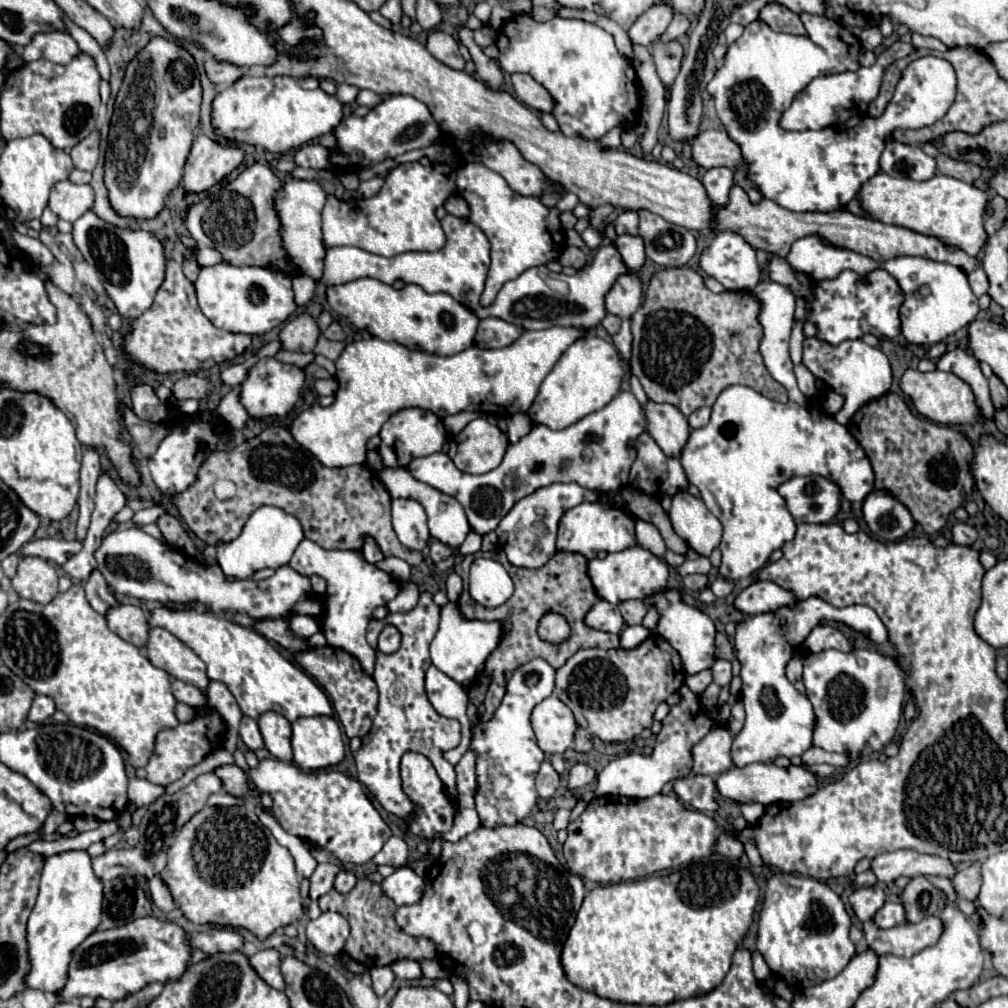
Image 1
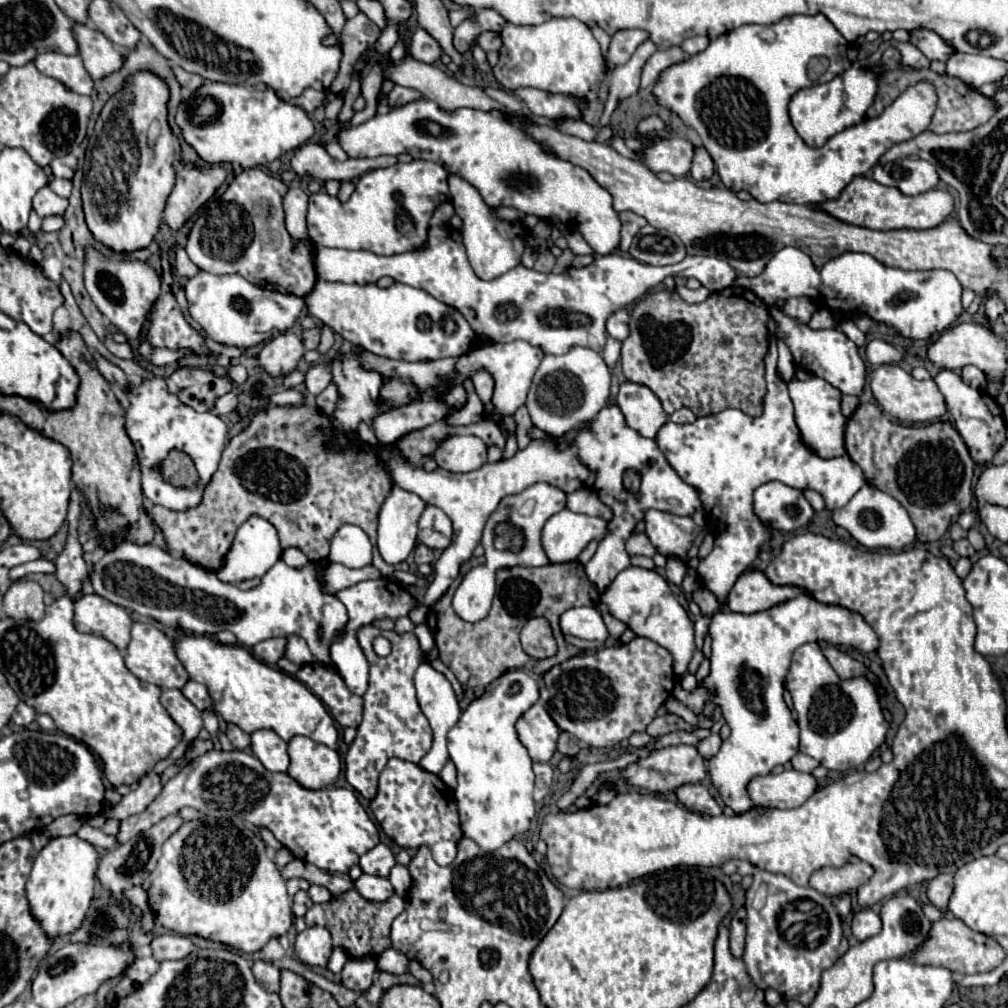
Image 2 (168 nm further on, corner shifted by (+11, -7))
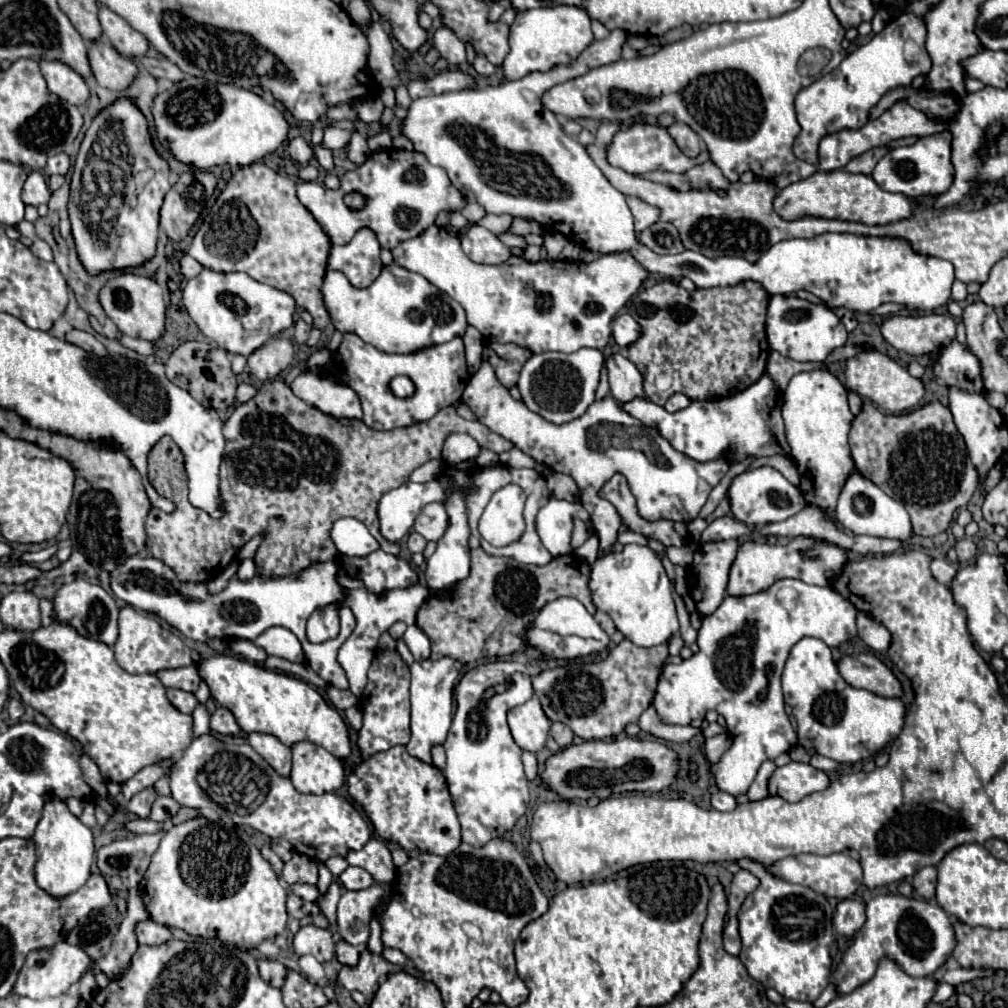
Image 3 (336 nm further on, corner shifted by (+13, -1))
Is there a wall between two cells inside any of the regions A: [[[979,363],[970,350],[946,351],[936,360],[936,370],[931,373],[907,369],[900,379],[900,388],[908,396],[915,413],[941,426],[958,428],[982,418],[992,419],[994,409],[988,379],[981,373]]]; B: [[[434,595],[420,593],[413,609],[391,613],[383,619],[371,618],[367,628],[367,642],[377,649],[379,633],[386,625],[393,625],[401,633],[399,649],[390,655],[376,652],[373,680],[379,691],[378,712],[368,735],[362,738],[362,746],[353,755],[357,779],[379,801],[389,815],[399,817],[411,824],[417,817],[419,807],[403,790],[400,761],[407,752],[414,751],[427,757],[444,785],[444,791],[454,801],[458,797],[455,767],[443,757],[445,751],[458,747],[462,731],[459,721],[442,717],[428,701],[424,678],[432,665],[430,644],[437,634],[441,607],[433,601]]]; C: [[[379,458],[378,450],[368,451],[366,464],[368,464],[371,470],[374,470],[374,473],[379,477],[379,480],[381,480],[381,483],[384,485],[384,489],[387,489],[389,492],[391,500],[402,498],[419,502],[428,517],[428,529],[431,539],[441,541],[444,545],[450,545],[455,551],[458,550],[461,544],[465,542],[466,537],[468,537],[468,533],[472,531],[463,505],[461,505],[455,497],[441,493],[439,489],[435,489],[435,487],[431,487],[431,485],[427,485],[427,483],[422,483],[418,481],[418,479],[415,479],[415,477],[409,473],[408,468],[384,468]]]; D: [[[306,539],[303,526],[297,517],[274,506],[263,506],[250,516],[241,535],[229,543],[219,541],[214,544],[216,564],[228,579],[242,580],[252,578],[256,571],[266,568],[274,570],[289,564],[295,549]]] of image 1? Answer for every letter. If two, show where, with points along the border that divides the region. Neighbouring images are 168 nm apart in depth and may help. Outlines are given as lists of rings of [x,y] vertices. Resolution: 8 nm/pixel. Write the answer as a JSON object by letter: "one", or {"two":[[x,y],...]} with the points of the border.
{"A":{"two":[[936,370],[952,372],[970,387],[982,417]]},"B":"one","C":"one","D":"one"}

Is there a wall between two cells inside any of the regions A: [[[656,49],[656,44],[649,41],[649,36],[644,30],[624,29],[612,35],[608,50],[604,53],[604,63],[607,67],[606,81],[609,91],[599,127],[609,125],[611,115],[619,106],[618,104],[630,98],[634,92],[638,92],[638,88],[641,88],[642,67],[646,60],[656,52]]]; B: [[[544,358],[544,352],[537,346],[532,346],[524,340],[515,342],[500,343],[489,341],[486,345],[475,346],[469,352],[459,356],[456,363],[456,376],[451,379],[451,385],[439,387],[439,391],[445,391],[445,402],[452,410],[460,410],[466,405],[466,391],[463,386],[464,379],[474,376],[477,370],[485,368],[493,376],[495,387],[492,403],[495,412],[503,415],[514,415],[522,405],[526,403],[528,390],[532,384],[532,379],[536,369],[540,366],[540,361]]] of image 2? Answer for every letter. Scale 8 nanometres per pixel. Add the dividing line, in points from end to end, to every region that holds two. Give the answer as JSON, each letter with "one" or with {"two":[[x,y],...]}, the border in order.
{"A":{"two":[[648,41],[643,41],[624,63],[619,66],[613,66],[607,71]]},"B":"one"}

